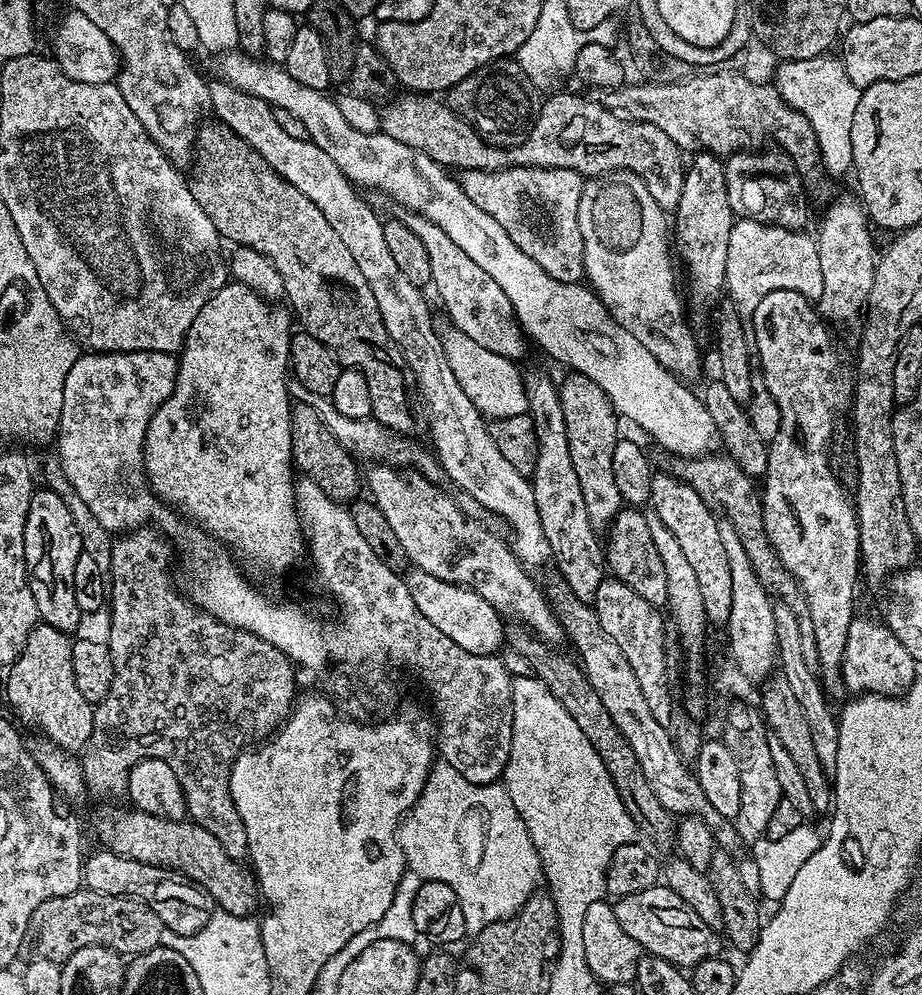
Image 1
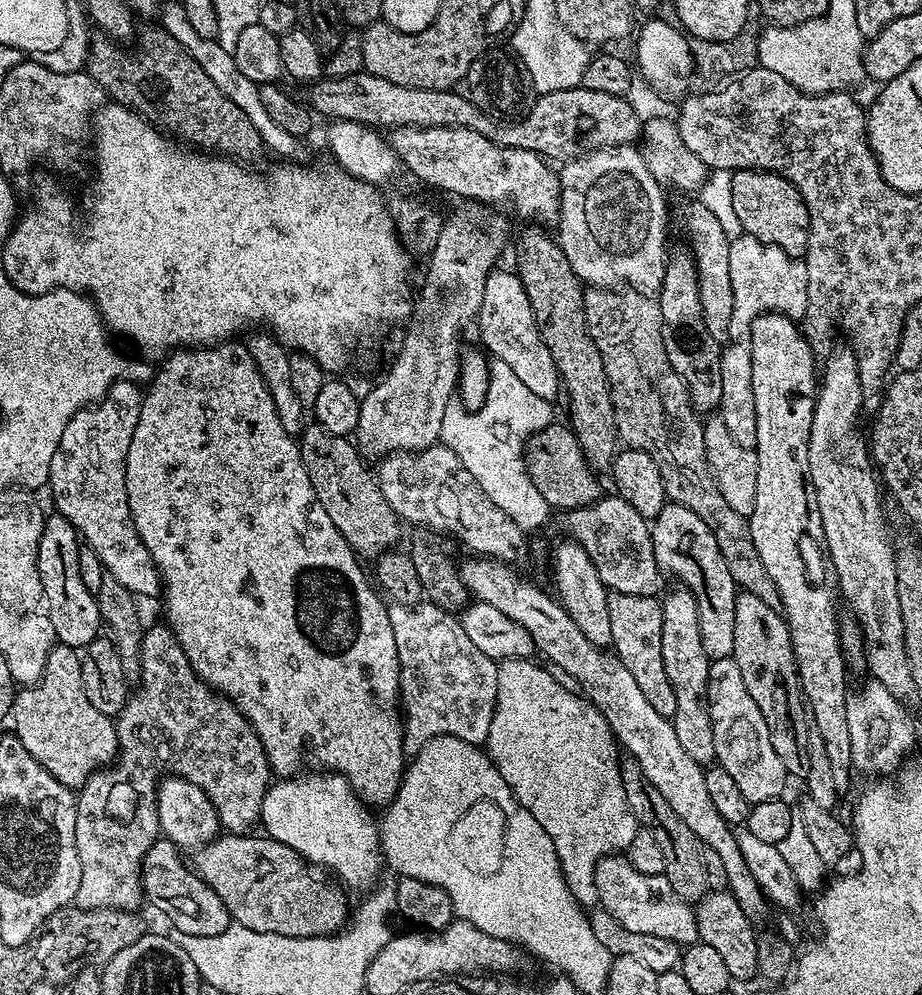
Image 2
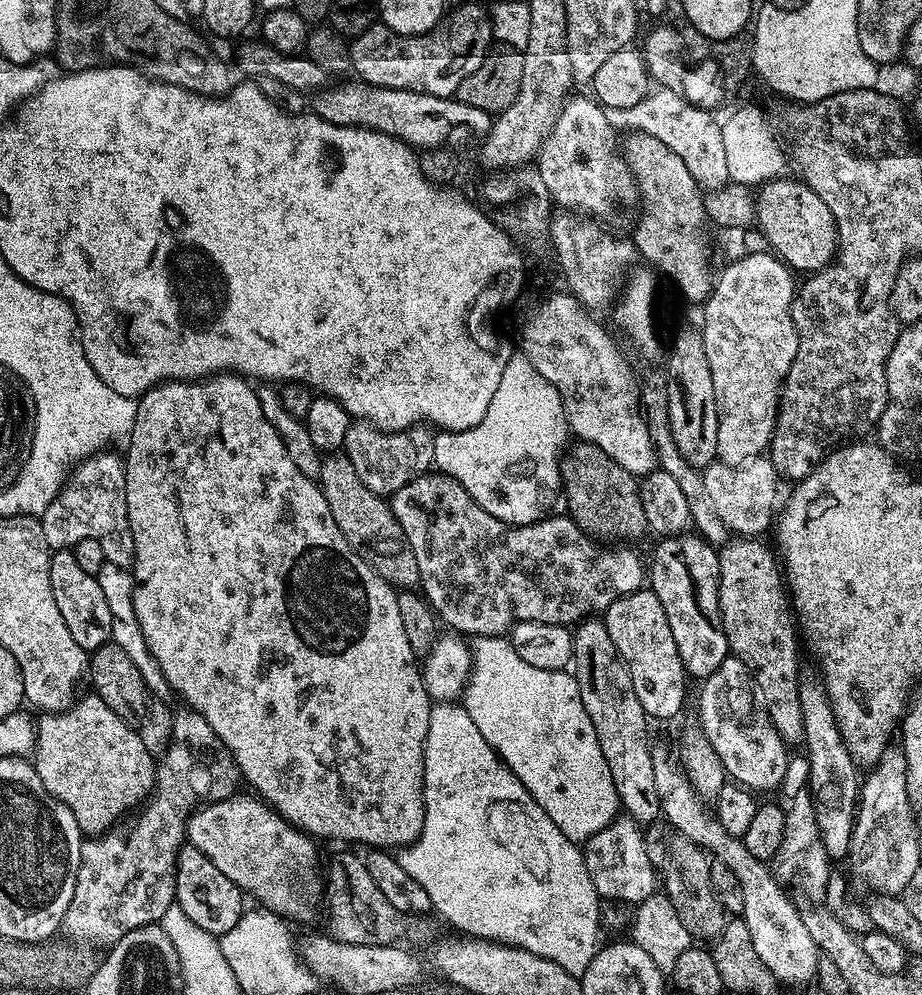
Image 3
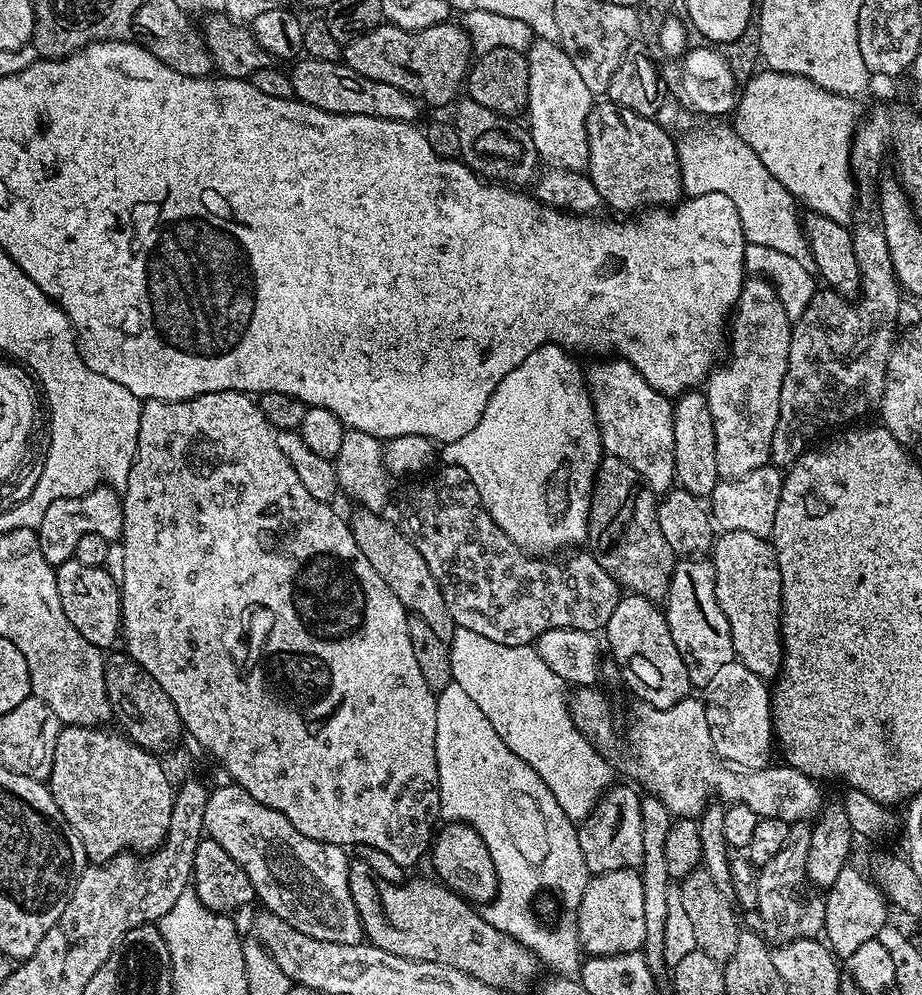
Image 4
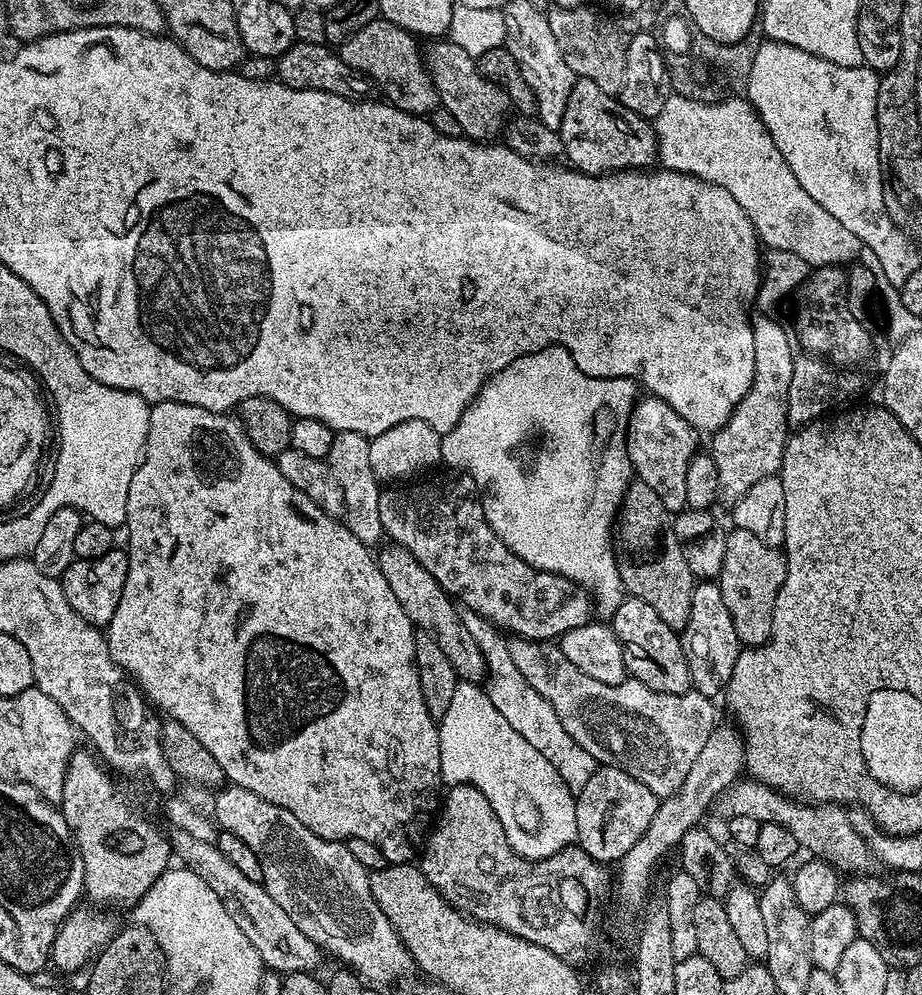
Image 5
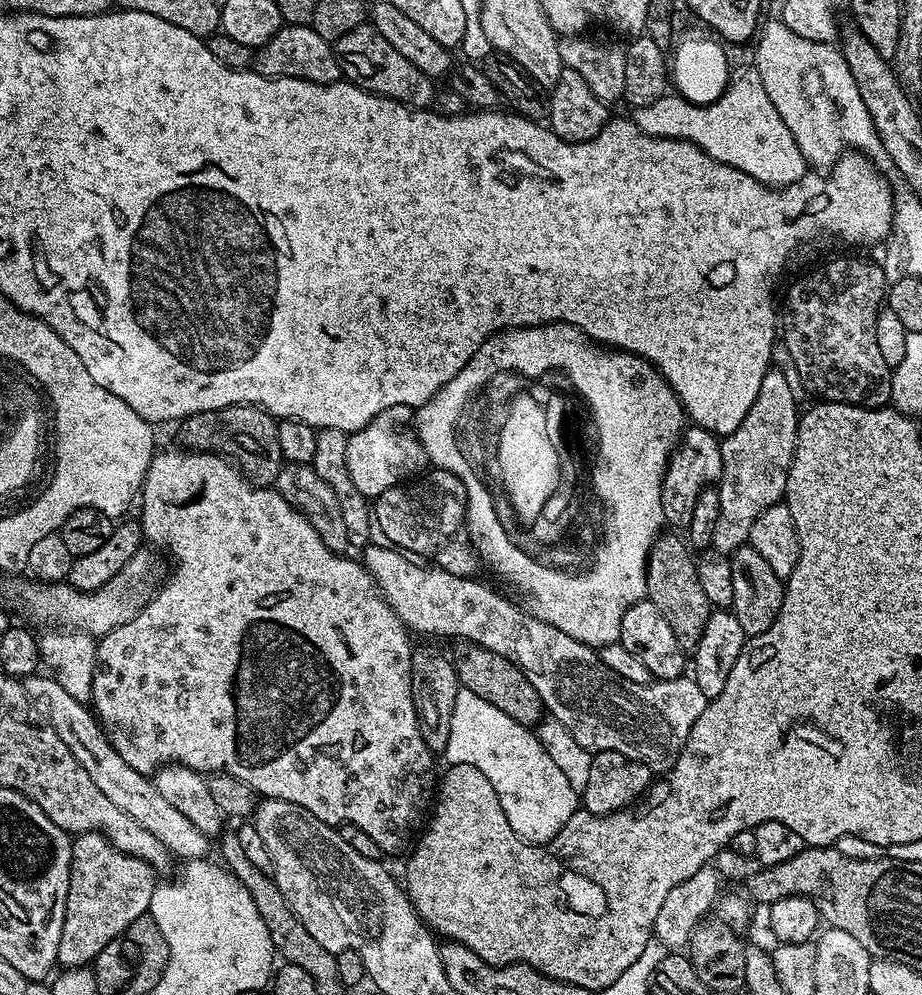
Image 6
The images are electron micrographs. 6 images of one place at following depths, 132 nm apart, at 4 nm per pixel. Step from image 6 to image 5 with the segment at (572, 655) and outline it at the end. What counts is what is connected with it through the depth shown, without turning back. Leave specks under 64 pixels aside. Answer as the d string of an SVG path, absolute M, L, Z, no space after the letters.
M519 638L509 639L507 643L514 665L522 672L523 678L526 678L526 682L530 682L530 686L534 686L534 690L538 690L538 694L542 694L542 698L546 698L546 702L550 702L550 706L554 706L554 714L558 714L558 722L562 722L562 726L566 726L566 734L570 734L570 738L574 738L574 742L578 742L578 746L582 746L582 750L586 750L586 754L593 756L597 765L622 768L626 774L630 774L630 778L638 778L638 782L642 782L642 786L646 786L646 790L650 790L655 796L661 798L674 795L682 786L682 782L686 782L686 774L690 774L690 766L694 766L694 758L698 758L698 750L702 750L702 746L706 746L706 738L710 738L713 728L718 723L716 708L712 705L715 703L709 697L703 696L695 690L683 692L680 696L678 694L662 694L650 690L642 682L631 678L623 680L620 684L598 682L594 678L590 678L590 674L582 674L582 670L578 670L578 666L574 666L566 658L566 654L562 654L559 647L553 646L551 643Z

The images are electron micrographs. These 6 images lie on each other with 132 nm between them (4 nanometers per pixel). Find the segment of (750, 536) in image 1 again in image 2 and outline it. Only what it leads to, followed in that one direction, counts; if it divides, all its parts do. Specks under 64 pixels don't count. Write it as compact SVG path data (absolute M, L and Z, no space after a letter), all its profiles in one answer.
M589 287L584 293L584 321L594 346L598 346L598 354L602 354L619 443L624 448L650 454L660 468L669 501L694 510L694 514L710 526L710 534L714 534L714 542L718 542L718 550L722 550L726 570L730 570L737 589L762 598L766 606L779 609L778 590L774 582L770 582L758 550L754 550L747 519L726 506L708 468L705 421L692 405L682 378L666 366L659 303L640 292Z

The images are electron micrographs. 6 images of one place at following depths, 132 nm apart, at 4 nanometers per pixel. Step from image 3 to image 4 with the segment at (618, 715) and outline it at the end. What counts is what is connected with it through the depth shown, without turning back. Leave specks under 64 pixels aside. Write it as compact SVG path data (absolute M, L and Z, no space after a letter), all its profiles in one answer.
M651 794L645 795L640 802L642 810L642 854L644 863L640 865L638 871L642 878L644 893L642 903L644 903L646 913L646 938L642 955L649 969L654 974L665 971L664 963L664 927L666 926L666 894L673 879L670 870L666 870L666 834L670 832L673 822L672 811L663 802Z

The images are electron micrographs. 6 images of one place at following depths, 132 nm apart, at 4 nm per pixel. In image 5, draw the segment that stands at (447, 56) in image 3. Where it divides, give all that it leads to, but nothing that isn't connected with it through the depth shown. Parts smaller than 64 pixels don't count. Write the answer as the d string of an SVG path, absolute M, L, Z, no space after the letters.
M383 18L371 20L339 45L338 54L346 66L368 77L381 92L379 95L398 110L409 112L411 116L427 117L440 103L425 64L421 41L402 30L402 26L394 26L394 22Z

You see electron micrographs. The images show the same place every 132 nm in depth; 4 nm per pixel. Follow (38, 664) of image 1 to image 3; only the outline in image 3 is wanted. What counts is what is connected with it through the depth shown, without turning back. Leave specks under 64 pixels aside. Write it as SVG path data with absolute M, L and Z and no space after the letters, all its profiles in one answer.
M87 695L81 700L79 697L61 711L45 712L39 717L41 720L35 721L34 763L38 778L42 778L42 786L46 786L46 790L50 790L50 794L67 806L70 814L74 814L81 833L93 836L107 832L124 813L135 809L152 792L157 761L142 744L137 729L129 721L114 714L114 710L110 710L102 698Z

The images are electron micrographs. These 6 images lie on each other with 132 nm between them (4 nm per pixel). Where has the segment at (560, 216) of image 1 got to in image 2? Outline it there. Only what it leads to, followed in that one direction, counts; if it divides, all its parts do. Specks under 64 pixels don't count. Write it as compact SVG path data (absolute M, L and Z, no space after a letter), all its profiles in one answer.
M393 128L386 139L397 161L403 167L405 164L424 184L433 184L444 192L453 192L468 200L481 200L484 204L508 204L509 210L521 216L524 222L552 226L559 221L560 177L548 169L549 161L538 152L495 144L490 138L482 138L482 134L469 128Z

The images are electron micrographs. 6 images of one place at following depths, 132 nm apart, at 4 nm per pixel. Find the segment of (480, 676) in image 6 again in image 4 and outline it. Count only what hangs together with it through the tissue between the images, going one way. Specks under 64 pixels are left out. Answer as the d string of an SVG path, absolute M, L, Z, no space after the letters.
M357 507L356 513L350 516L354 542L358 542L358 550L366 554L366 562L378 570L378 578L390 586L394 598L402 602L402 606L411 615L422 618L422 622L427 622L434 629L434 634L438 638L449 641L456 630L454 618L450 618L450 610L446 610L446 602L442 598L442 590L430 574L430 566L426 566L426 558L418 554L414 542L402 534L390 523L385 516L378 512L371 512L368 508Z

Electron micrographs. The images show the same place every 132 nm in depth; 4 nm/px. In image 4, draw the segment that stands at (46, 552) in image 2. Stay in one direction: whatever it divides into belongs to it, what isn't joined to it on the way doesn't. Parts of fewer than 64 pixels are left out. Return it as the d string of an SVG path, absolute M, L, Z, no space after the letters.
M75 558L62 562L56 568L56 585L58 598L62 598L62 610L66 610L66 618L70 618L70 626L86 638L95 648L108 650L117 643L121 635L120 626L120 586L110 576L106 568L86 566Z

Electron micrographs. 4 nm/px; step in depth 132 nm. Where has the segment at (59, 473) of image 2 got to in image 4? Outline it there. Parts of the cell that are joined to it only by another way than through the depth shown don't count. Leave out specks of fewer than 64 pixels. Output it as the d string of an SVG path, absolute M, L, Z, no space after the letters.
M101 486L74 498L50 502L38 529L40 553L46 562L58 566L74 557L74 546L82 534L102 534L108 541L119 541L124 534L124 502L121 493L111 486Z

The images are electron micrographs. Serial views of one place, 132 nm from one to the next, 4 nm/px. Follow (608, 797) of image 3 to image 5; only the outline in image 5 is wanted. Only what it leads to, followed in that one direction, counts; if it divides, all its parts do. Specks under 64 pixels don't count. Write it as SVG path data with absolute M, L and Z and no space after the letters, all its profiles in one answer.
M464 608L459 613L463 626L470 631L470 636L483 652L488 675L486 691L494 710L498 710L498 714L502 714L502 718L506 718L506 722L510 722L510 726L514 726L514 730L518 730L518 734L522 734L522 738L526 738L526 742L530 742L530 746L534 746L534 750L538 750L538 754L542 754L542 758L546 758L546 762L550 762L558 774L562 774L562 782L566 782L572 793L580 792L582 786L590 782L590 774L597 770L596 759L586 754L586 750L582 750L582 746L578 746L578 742L566 734L566 726L558 722L554 706L550 706L550 702L546 702L546 698L542 698L542 694L538 694L538 690L526 682L510 656L507 639L498 633L496 626L474 611Z

